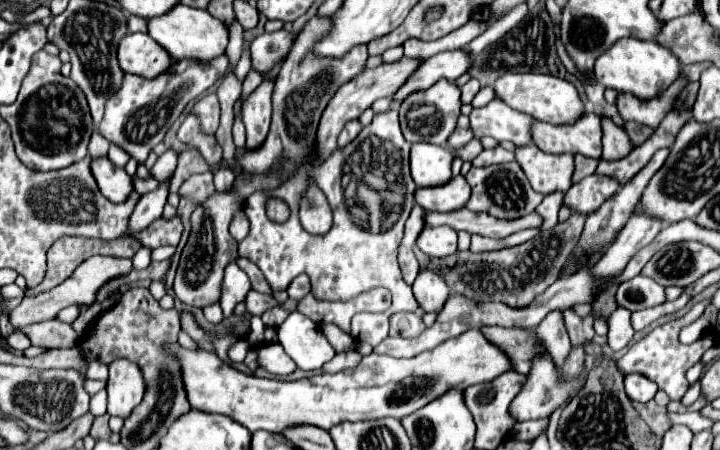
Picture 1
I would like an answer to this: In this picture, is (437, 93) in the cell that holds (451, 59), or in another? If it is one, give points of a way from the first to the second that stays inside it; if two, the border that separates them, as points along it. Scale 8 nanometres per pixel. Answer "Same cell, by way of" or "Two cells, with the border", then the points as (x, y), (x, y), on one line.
Two cells, with the border (397, 105), (406, 96), (412, 94), (412, 92), (426, 90), (426, 88), (435, 84), (438, 80), (446, 79), (450, 82), (455, 82)

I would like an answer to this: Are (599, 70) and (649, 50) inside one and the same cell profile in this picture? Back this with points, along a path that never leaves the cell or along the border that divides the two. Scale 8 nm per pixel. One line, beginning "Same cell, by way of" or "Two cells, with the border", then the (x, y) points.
Same cell, by way of (639, 56)

